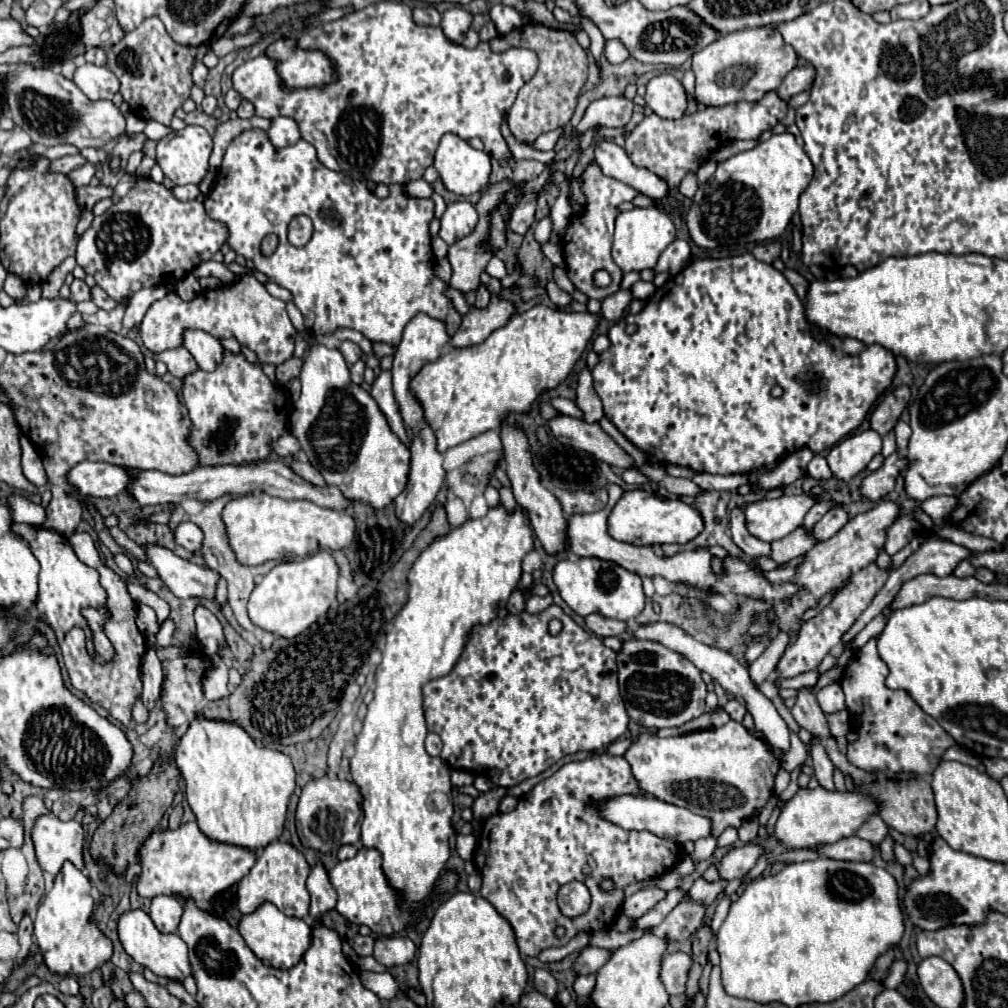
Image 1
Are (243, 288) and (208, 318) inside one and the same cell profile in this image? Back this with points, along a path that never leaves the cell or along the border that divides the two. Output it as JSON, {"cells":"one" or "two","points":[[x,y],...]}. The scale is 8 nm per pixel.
{"cells":"one","points":[[224,315]]}

